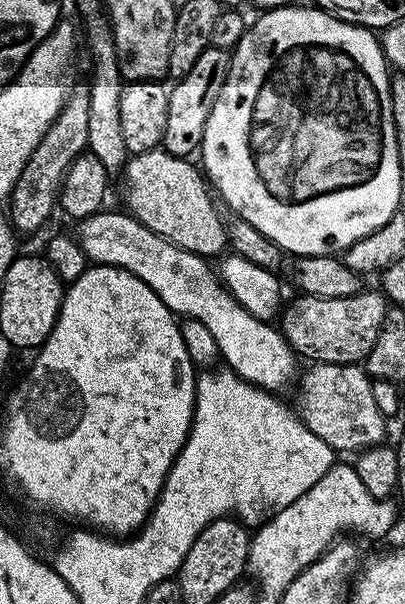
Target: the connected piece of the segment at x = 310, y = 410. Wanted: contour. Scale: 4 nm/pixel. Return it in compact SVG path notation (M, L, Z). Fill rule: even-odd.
M317 361L301 379L301 388L297 391L296 410L301 419L315 433L315 437L323 437L334 452L353 451L360 453L366 448L374 447L385 439L387 419L381 415L375 405L372 393L372 382L360 366L331 365Z

